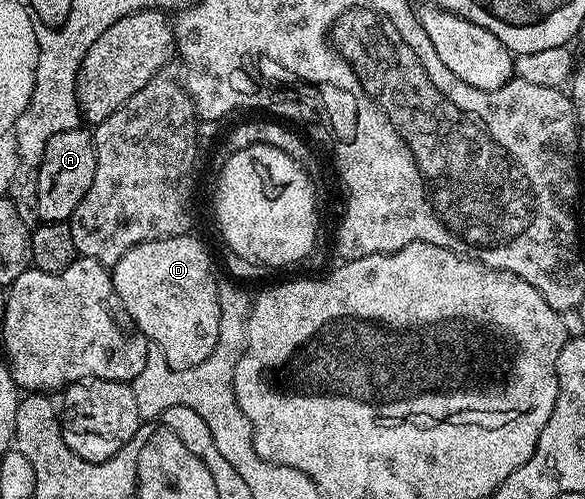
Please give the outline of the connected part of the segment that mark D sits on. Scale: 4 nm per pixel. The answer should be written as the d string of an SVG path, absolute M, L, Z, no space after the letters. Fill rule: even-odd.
M195 234L179 235L155 239L134 245L110 269L112 284L134 325L148 338L151 346L157 347L164 355L166 365L172 371L191 371L202 361L214 353L218 345L220 332L220 306L216 289L218 278L212 272L212 259L204 248L200 239L195 239Z

